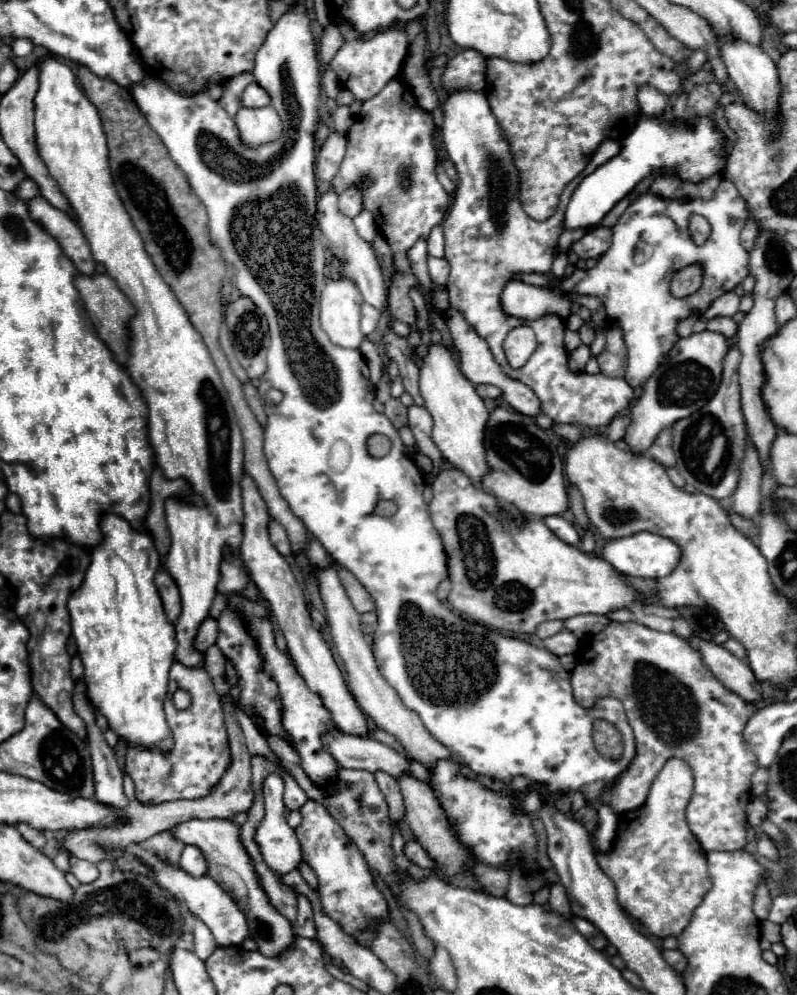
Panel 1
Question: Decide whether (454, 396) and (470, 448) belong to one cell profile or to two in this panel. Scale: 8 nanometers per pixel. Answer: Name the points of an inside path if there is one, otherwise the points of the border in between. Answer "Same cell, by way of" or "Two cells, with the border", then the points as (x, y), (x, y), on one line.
Same cell, by way of (453, 419)

